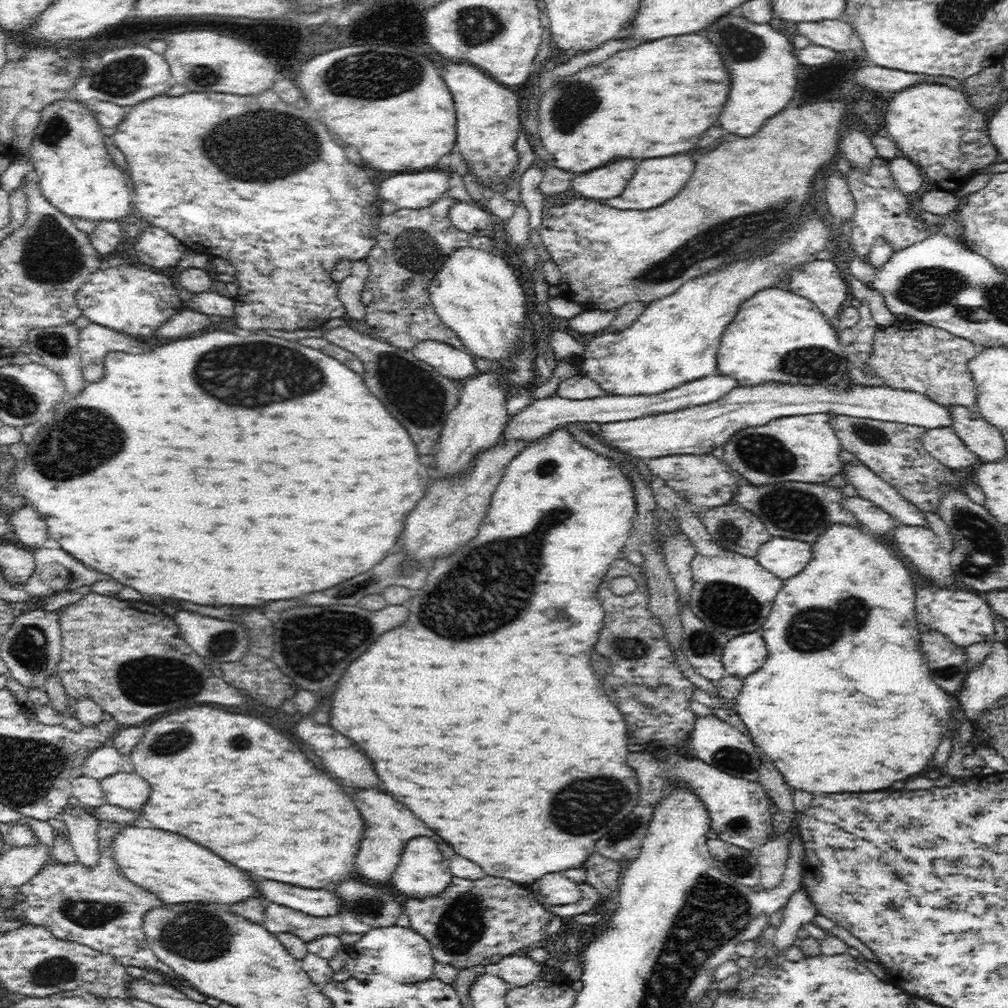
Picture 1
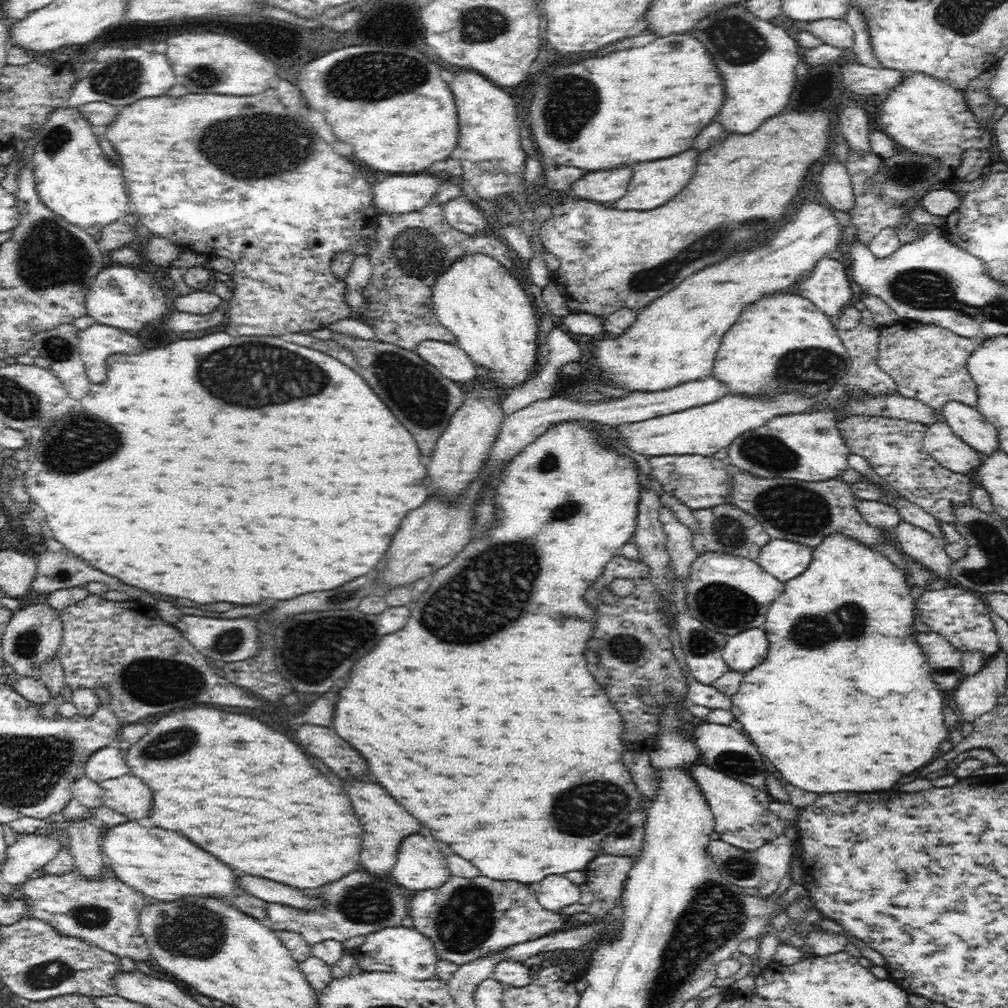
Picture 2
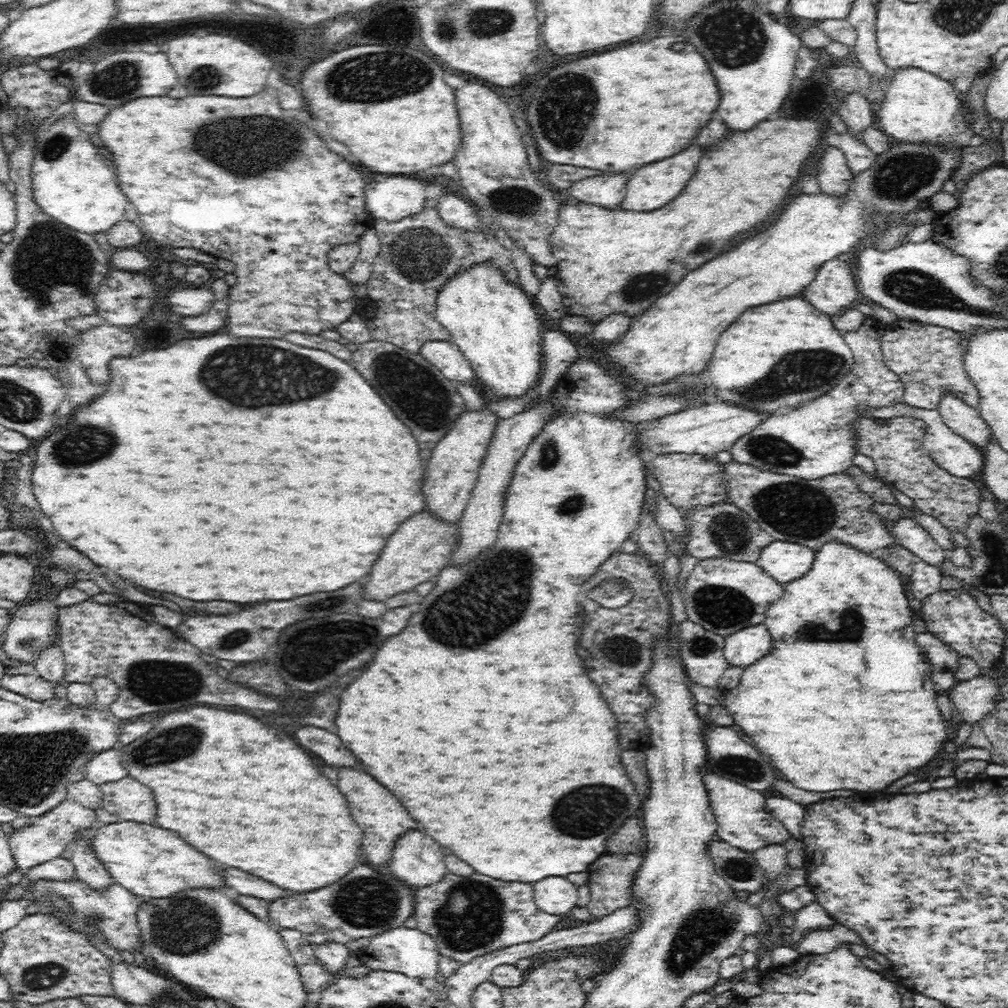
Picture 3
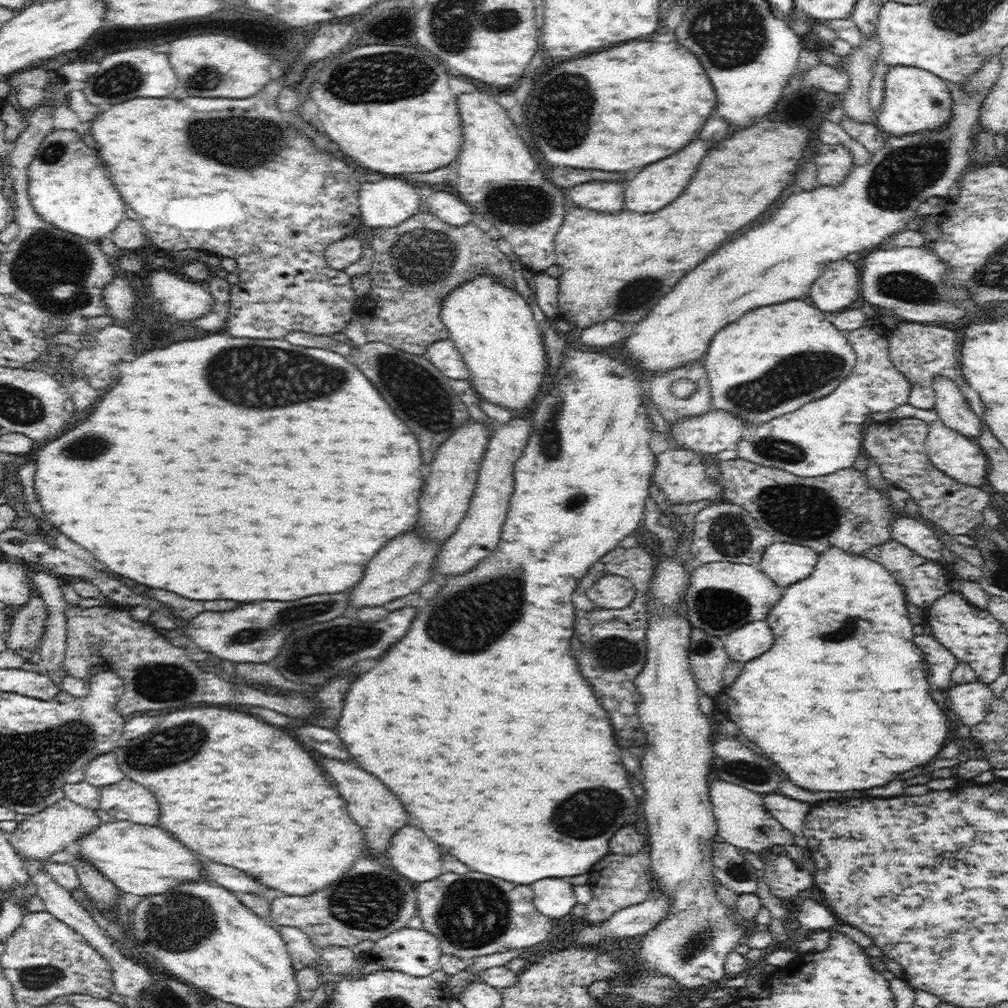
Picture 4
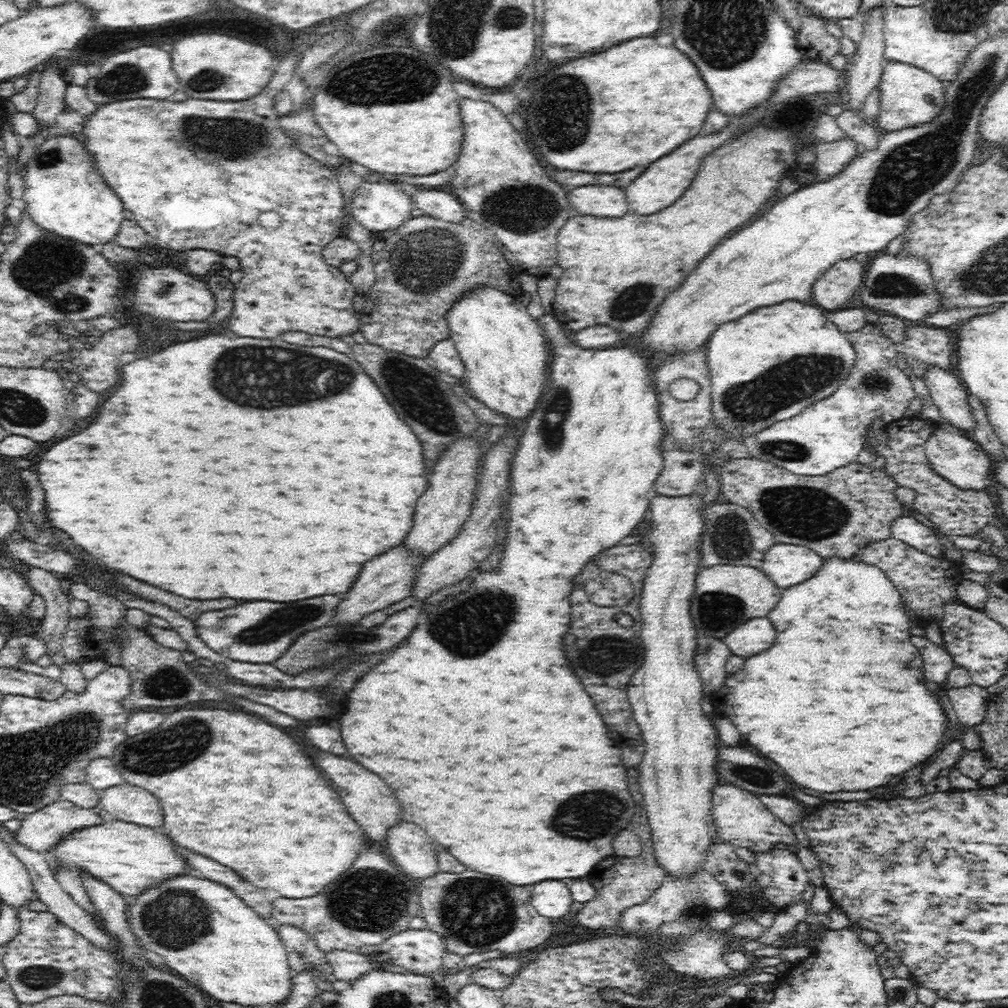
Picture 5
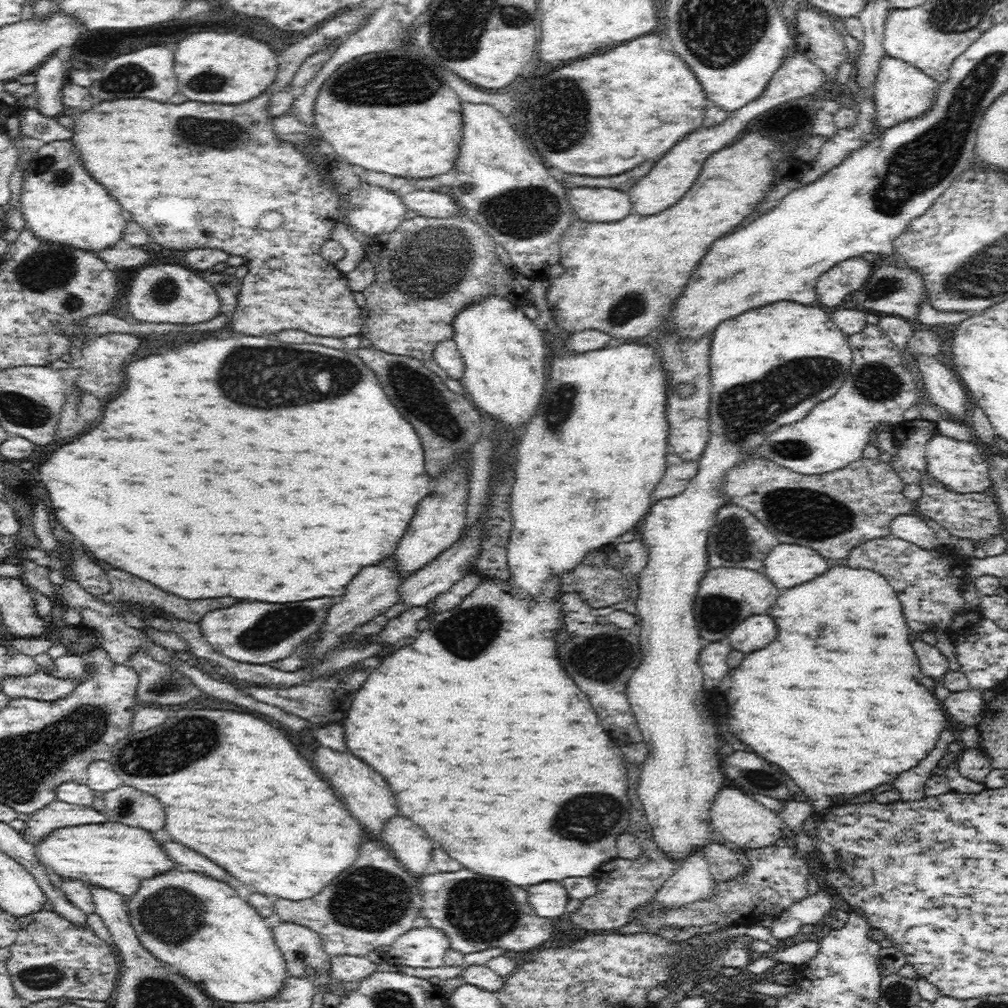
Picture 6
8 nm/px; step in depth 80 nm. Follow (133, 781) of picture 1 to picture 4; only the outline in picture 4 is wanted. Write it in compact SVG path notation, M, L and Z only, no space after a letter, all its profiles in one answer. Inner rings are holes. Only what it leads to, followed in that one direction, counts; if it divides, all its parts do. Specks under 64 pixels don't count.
M128 777L116 784L99 787L99 808L115 820L129 820L138 824L158 824L158 800L145 786Z

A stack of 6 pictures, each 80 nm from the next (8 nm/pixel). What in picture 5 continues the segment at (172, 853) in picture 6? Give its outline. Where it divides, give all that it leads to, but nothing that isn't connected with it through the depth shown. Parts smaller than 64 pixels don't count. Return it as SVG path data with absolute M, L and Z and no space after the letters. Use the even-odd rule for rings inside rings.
M178 848L178 852L184 854L184 858L188 860L192 870L198 870L198 874L196 874L198 878L210 878L210 880L226 884L230 888L234 888L238 882L242 882L242 878L232 868L222 866L222 864L218 864L212 858L206 858L202 854L196 854L192 850L182 850L182 848Z

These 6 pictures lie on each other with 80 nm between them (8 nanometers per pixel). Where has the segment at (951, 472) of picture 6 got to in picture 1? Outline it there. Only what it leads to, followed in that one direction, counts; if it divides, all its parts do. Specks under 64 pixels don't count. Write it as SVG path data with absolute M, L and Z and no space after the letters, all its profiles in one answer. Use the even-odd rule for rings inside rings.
M946 428L928 429L923 438L924 448L941 464L949 467L954 472L957 469L970 467L980 461L954 432L954 429Z

